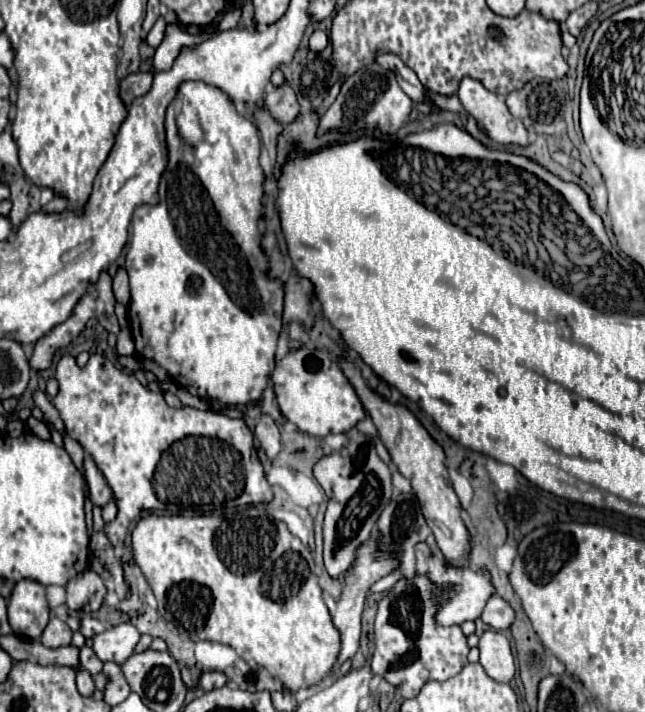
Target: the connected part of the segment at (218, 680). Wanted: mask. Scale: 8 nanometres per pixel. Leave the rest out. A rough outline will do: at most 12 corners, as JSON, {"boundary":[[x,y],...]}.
{"boundary":[[203,672],[199,680],[203,690],[227,684],[223,672]]}

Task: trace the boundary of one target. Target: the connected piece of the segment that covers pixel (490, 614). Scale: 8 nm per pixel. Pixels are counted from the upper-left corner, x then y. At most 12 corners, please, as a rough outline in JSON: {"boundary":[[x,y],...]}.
{"boundary":[[495,594],[481,614],[481,620],[495,630],[507,630],[515,614]]}

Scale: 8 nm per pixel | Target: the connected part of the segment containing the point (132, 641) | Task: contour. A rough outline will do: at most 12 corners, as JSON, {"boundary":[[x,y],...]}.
{"boundary":[[117,624],[93,638],[101,662],[123,664],[139,636],[133,624]]}

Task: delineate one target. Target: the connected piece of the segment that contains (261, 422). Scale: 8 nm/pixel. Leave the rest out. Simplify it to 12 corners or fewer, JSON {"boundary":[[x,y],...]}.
{"boundary":[[269,414],[255,426],[261,448],[273,460],[281,450],[279,428]]}

